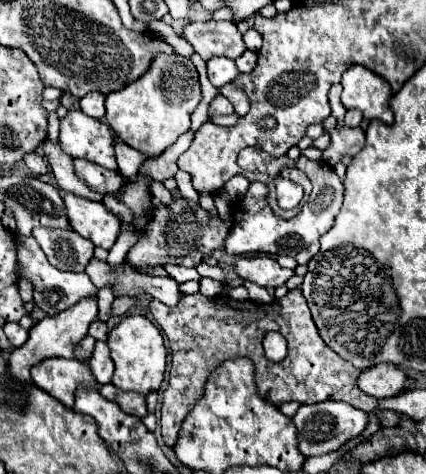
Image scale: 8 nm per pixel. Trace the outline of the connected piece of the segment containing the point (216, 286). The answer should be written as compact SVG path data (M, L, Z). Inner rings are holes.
M201 278L201 280L199 280L199 292L201 292L203 296L207 296L207 298L217 296L221 290L223 290L223 284L217 282L217 280L211 280L211 278Z

